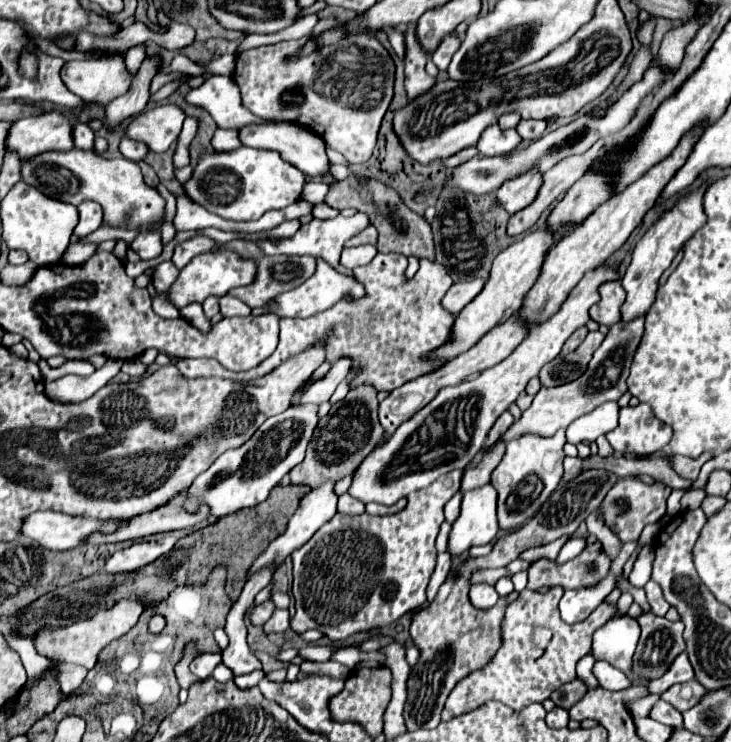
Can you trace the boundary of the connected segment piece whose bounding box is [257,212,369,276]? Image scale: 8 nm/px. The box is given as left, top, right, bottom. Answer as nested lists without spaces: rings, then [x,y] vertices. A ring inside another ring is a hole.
[[[357,212],[355,216],[351,218],[343,218],[343,216],[335,216],[335,218],[329,218],[329,220],[311,220],[309,224],[303,224],[291,238],[285,238],[285,240],[279,240],[277,244],[271,244],[269,240],[263,240],[263,244],[257,244],[259,250],[265,254],[265,256],[275,256],[275,254],[287,254],[287,256],[303,256],[303,254],[309,254],[309,256],[315,256],[315,258],[323,258],[325,262],[329,262],[333,268],[337,268],[341,274],[347,274],[347,276],[353,276],[351,270],[343,268],[339,264],[339,256],[341,256],[341,250],[343,250],[343,244],[355,236],[357,232],[361,232],[363,228],[369,226],[369,218],[361,212]]]

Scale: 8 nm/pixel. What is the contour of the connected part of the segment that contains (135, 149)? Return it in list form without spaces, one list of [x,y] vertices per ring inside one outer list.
[[[123,138],[119,142],[119,152],[127,158],[127,160],[135,160],[135,162],[141,162],[147,154],[147,146],[143,142],[133,142],[129,138]]]

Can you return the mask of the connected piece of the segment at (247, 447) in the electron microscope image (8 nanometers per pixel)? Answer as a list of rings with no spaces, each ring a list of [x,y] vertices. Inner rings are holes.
[[[291,402],[291,406],[285,412],[275,414],[273,418],[267,418],[243,446],[235,450],[227,450],[213,462],[211,468],[199,474],[189,486],[183,508],[195,514],[201,504],[207,504],[209,518],[223,518],[237,510],[251,508],[265,502],[269,498],[269,492],[281,482],[281,478],[291,468],[303,462],[307,444],[311,442],[317,422],[319,422],[319,416],[317,416],[315,404]],[[279,444],[289,444],[289,446],[279,450]]]

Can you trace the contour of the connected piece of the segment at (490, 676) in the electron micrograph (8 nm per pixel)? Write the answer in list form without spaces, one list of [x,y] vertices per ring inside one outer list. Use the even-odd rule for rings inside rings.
[[[553,586],[545,594],[523,590],[517,594],[515,600],[511,600],[511,604],[505,610],[505,618],[501,622],[503,644],[499,652],[495,652],[491,662],[487,662],[483,668],[459,680],[459,684],[447,698],[447,704],[441,714],[443,720],[451,720],[455,716],[471,712],[475,706],[481,706],[489,700],[497,700],[515,710],[521,710],[533,702],[547,700],[559,686],[575,680],[575,664],[579,662],[579,658],[591,652],[593,632],[617,616],[617,604],[601,602],[595,608],[595,612],[591,612],[589,618],[585,618],[583,622],[565,624],[559,618],[557,608],[561,596],[563,588]],[[539,628],[549,628],[551,640],[543,642],[533,640],[533,634]]]

